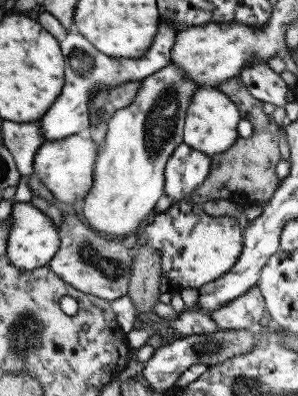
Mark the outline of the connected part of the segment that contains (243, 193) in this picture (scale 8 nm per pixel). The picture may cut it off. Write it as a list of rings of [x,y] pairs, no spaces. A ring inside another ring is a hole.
[[[239,76],[220,82],[214,88],[224,93],[236,104],[240,117],[250,121],[253,132],[250,138],[239,137],[228,151],[212,156],[209,176],[191,192],[191,198],[193,202],[206,202],[206,200],[216,200],[216,198],[222,198],[222,200],[242,198],[244,202],[251,202],[251,204],[265,204],[279,187],[278,175],[275,173],[277,164],[281,161],[279,126],[272,116],[264,113],[264,103],[250,95]]]

